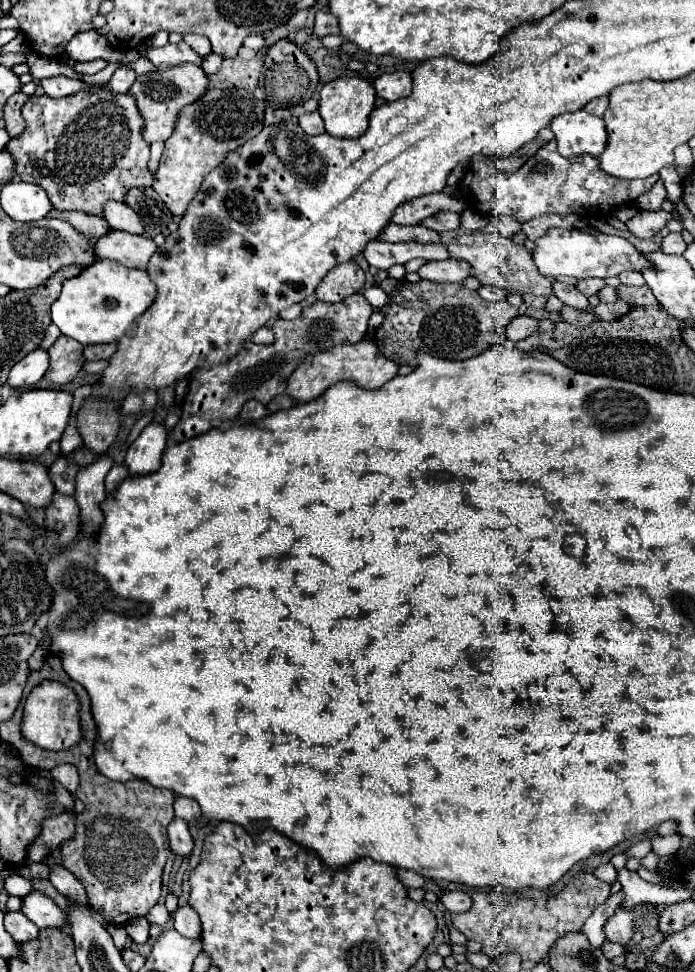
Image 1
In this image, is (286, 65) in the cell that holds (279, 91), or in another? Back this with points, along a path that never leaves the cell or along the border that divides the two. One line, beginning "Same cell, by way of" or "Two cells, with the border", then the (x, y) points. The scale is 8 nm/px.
Same cell, by way of (279, 78)

